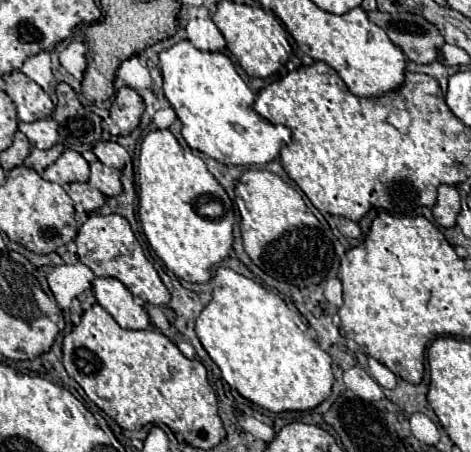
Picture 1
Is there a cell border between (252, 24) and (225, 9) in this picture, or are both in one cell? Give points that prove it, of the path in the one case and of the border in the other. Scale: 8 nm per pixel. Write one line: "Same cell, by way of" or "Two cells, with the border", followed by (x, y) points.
Same cell, by way of (249, 26)

